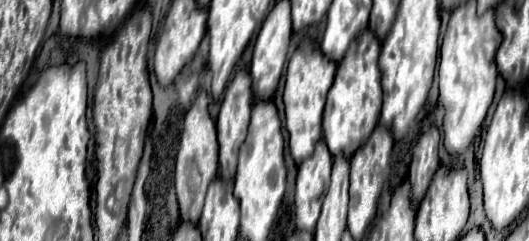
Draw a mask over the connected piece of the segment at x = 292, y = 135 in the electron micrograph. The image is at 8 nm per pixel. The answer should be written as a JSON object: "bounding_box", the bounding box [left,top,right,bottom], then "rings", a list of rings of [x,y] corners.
{"bounding_box":[285,42,337,164],"rings":[[[303,42],[295,54],[291,56],[287,64],[287,80],[285,80],[285,126],[289,132],[289,152],[295,160],[295,164],[301,164],[307,156],[311,156],[311,150],[315,150],[315,142],[319,142],[321,134],[321,118],[323,118],[323,106],[327,100],[327,90],[331,88],[331,82],[335,78],[337,64],[323,56],[313,42]]]}

